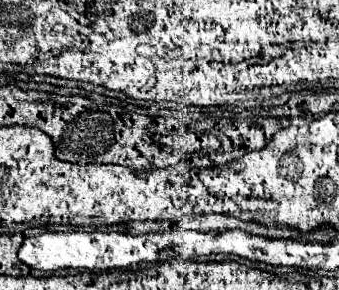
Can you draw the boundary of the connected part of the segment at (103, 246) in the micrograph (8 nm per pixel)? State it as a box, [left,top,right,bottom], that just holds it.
[19,231,163,271]

